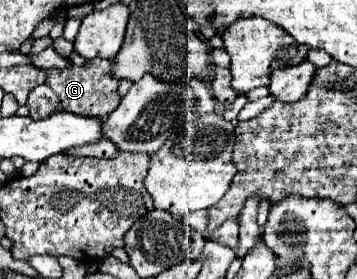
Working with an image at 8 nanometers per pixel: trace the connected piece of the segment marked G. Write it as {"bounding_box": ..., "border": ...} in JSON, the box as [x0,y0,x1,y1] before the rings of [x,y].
{"bounding_box":[27,58,121,120],"border":[[[103,58],[91,60],[89,66],[71,64],[65,70],[55,70],[55,68],[47,70],[45,84],[37,86],[27,98],[27,108],[31,112],[31,118],[39,120],[39,118],[51,116],[53,112],[73,112],[79,116],[103,120],[105,116],[109,116],[109,112],[113,112],[113,108],[121,100],[121,96],[117,94],[119,80],[111,76],[111,70],[113,70],[113,62]]]}

